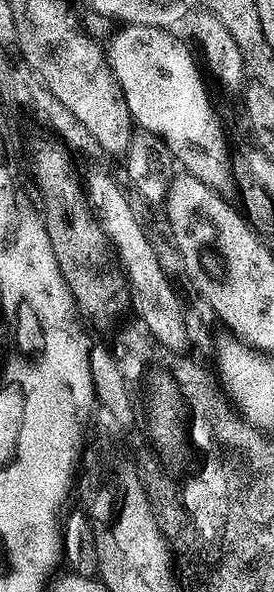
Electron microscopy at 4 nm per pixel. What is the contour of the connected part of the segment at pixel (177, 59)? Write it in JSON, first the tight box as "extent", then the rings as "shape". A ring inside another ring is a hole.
{"extent":[106,25,233,188],"shape":[[[121,25],[119,29],[115,31],[108,38],[106,42],[106,57],[108,60],[108,67],[111,68],[112,74],[116,78],[116,82],[120,85],[120,91],[122,96],[126,100],[126,108],[132,114],[132,121],[137,127],[140,126],[141,131],[147,132],[149,135],[163,139],[163,142],[167,146],[167,149],[171,151],[174,155],[175,161],[179,163],[181,167],[191,166],[192,175],[200,179],[201,182],[206,183],[207,186],[216,188],[219,187],[219,182],[224,182],[227,178],[230,178],[230,175],[233,173],[233,163],[230,161],[230,155],[228,156],[228,142],[224,139],[224,130],[220,125],[222,125],[221,119],[218,117],[217,107],[214,105],[214,102],[211,102],[208,99],[208,90],[204,87],[204,78],[205,75],[202,73],[201,67],[198,65],[196,67],[196,62],[192,59],[192,54],[179,42],[178,39],[172,35],[173,31],[171,29],[159,26],[158,28],[150,28],[149,26],[125,26]]]}

